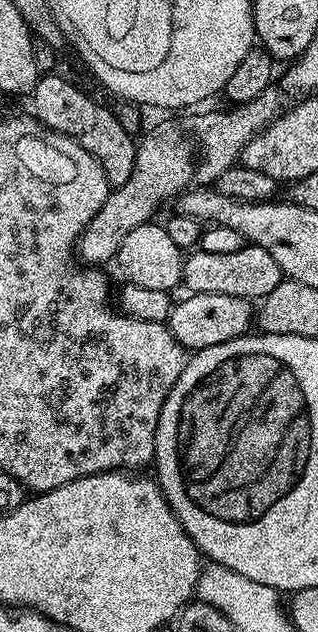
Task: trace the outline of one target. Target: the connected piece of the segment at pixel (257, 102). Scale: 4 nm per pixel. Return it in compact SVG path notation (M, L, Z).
M275 88L268 89L262 95L258 95L245 105L236 105L224 109L221 113L200 113L204 111L184 111L172 122L160 121L148 134L139 138L136 146L136 158L134 159L134 171L130 171L130 179L126 183L115 186L109 192L106 203L102 203L102 211L90 219L88 226L82 231L78 242L78 257L85 266L104 267L107 261L119 254L122 247L122 239L134 231L134 227L142 227L153 220L152 212L159 207L160 201L170 202L180 194L189 189L196 189L200 186L211 186L230 166L237 164L240 153L268 125L269 121L275 121L282 112L280 97L276 94Z

